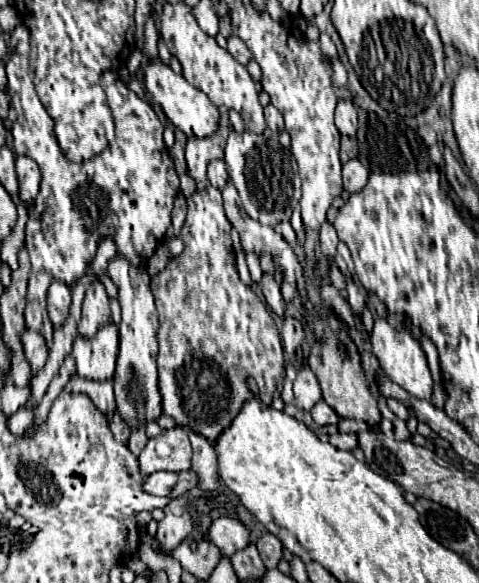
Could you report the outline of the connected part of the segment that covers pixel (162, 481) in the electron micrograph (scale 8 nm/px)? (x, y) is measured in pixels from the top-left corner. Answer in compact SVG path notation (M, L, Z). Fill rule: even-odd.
M154 472L144 480L144 492L152 496L168 496L178 480L176 472Z

